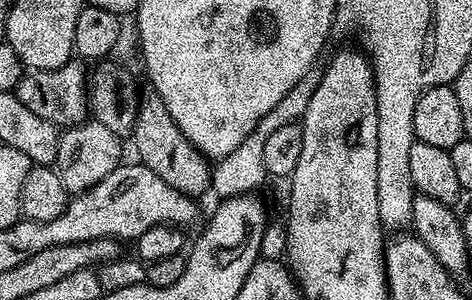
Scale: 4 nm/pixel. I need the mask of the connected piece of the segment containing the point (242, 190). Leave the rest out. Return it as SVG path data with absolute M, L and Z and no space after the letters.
M319 71L307 72L290 90L290 94L286 94L286 98L282 98L282 102L278 102L278 106L274 106L274 110L262 114L255 132L250 133L244 139L242 146L234 146L234 150L230 150L230 154L215 161L210 185L211 195L216 195L216 198L227 198L229 196L246 196L257 191L256 187L268 176L268 171L264 165L266 138L270 138L270 134L274 134L274 130L279 130L281 126L295 124L303 117L306 106L310 102L319 81Z

